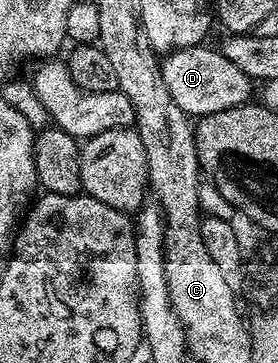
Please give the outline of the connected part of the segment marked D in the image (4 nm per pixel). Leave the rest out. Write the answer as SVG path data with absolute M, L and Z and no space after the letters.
M193 45L191 48L173 50L165 56L160 65L162 82L176 101L176 105L190 117L206 116L228 110L233 106L247 104L251 100L253 80L241 71L240 67L224 58L219 50L208 48L208 45Z

